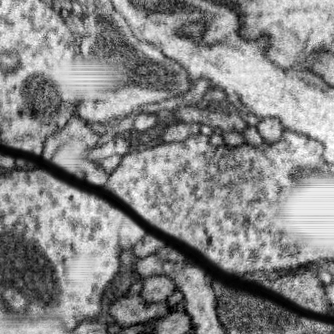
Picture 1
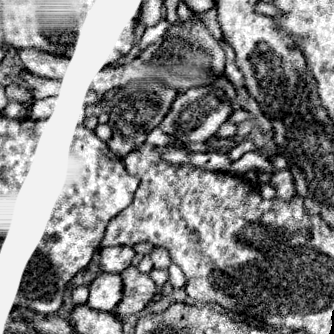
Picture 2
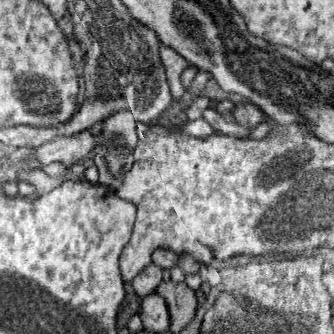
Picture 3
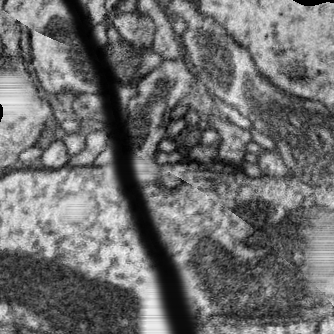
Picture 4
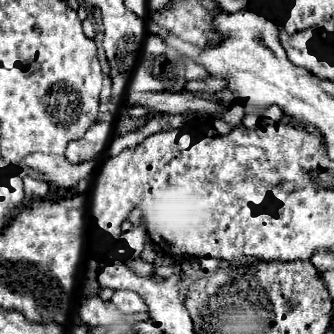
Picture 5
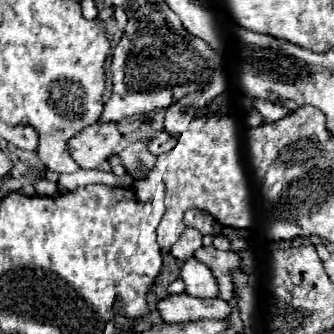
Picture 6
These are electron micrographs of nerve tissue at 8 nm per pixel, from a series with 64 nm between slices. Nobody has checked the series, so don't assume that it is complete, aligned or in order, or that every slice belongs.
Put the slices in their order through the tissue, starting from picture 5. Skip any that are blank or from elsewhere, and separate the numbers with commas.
5, 1, 6, 3, 2, 4

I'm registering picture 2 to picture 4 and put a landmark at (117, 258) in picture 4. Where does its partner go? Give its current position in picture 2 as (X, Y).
(53, 227)

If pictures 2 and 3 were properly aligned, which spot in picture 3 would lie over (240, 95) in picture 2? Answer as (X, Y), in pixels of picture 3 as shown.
(172, 62)

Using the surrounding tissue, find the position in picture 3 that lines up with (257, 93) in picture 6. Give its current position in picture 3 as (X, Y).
(256, 99)

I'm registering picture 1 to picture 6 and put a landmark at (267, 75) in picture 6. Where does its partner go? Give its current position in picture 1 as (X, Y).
(266, 103)

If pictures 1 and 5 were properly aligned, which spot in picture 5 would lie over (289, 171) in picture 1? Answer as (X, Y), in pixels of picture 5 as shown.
(287, 167)

